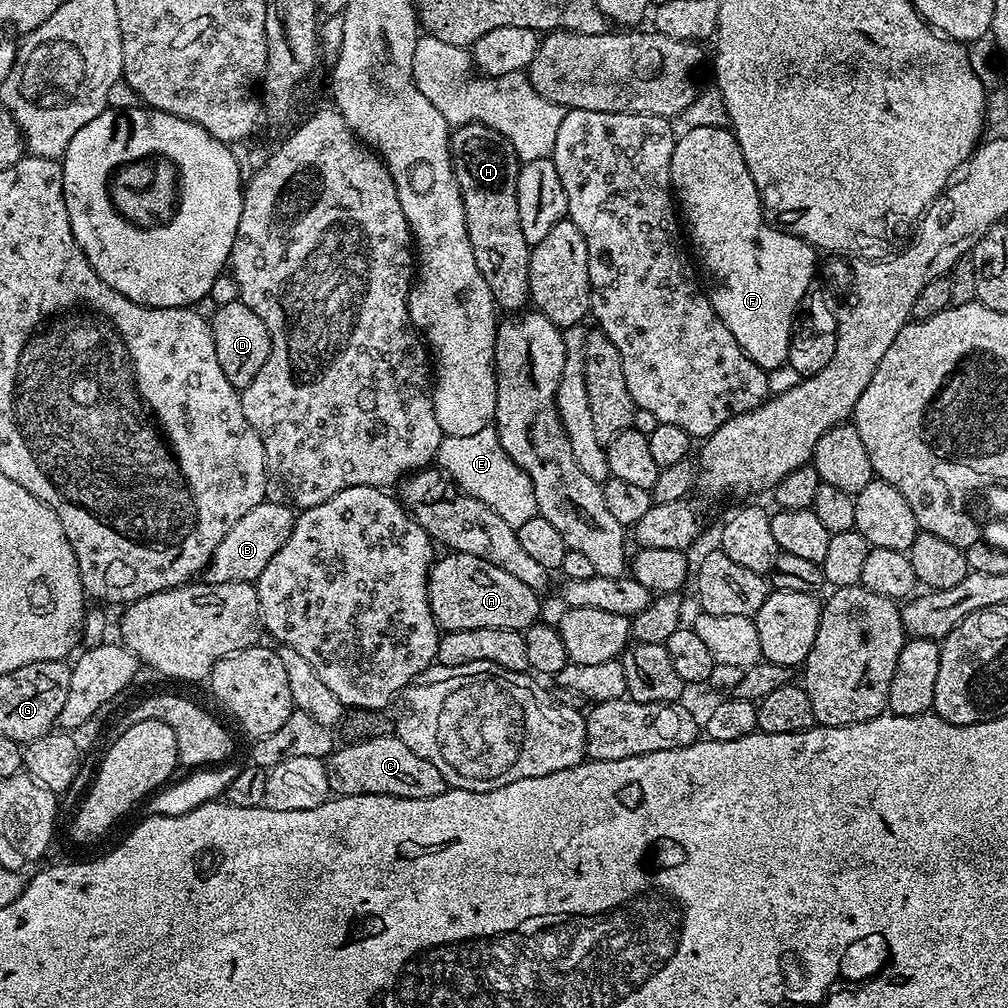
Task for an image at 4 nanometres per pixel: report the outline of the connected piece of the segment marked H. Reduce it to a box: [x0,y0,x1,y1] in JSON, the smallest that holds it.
[450,124,530,314]

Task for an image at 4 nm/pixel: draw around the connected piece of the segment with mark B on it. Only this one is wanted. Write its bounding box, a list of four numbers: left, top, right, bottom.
[206,502,297,584]

